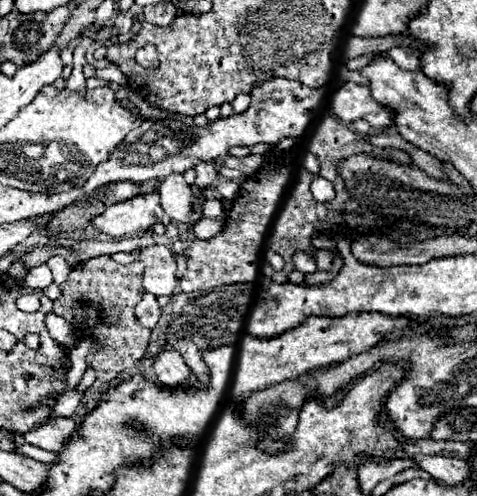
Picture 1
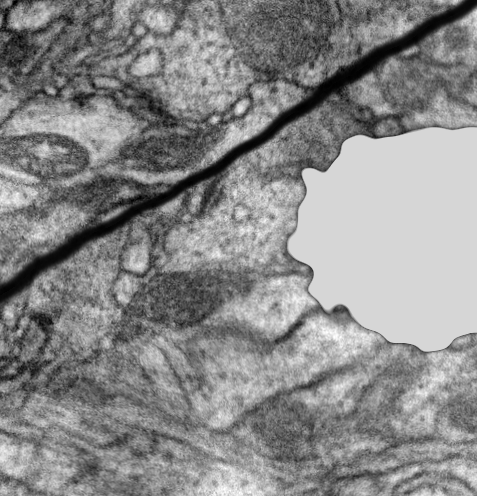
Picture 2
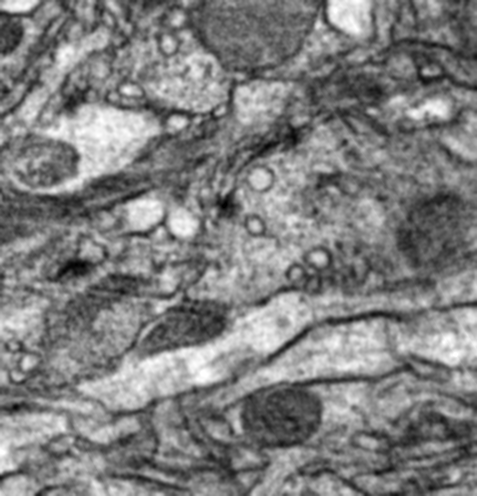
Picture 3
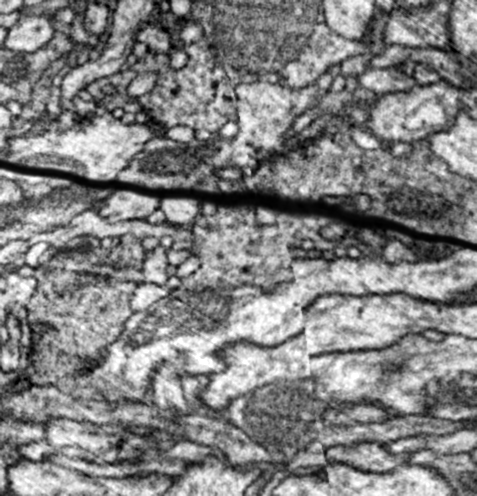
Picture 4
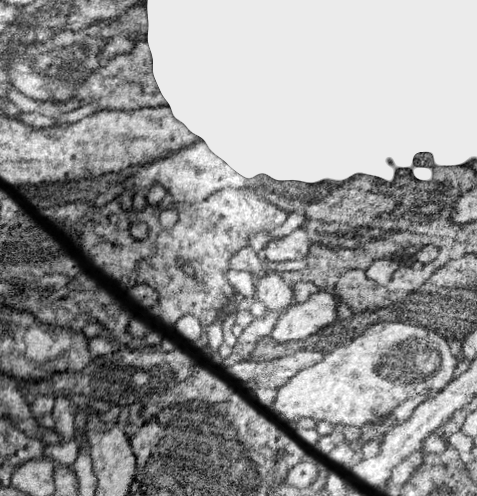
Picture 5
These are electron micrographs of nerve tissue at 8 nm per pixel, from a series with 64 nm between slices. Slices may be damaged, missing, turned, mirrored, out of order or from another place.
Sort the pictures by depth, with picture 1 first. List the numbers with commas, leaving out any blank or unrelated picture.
1, 2, 4, 3, 5

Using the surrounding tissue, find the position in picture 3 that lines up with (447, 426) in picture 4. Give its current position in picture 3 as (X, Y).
(431, 460)

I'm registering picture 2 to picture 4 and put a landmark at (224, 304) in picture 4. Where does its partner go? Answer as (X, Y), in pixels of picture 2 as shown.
(200, 299)

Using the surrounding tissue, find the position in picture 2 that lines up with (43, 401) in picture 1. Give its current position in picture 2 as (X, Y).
(17, 374)

